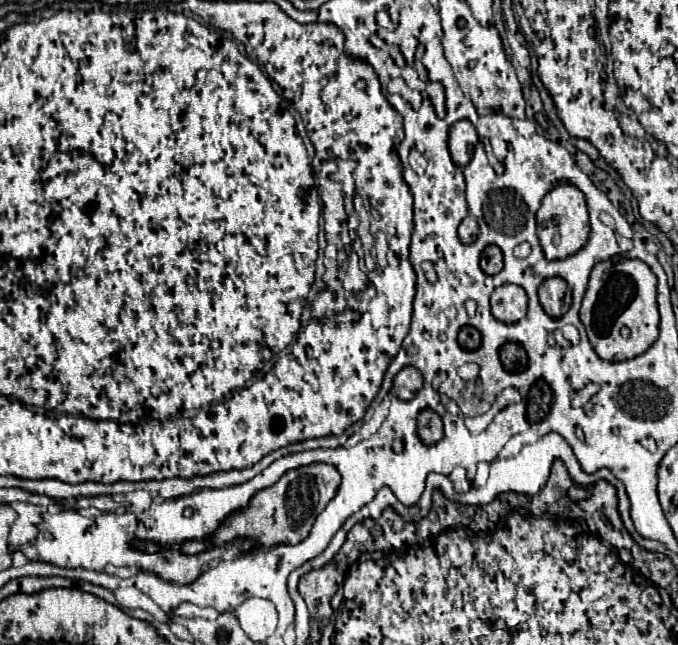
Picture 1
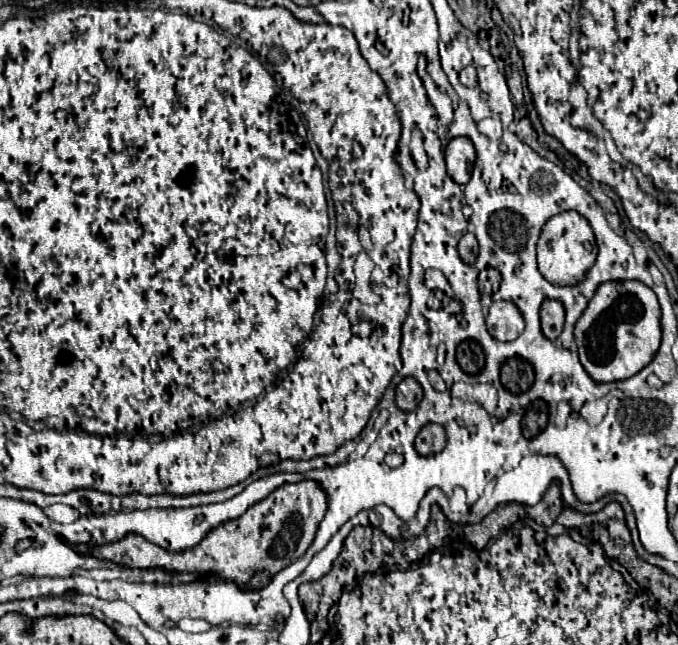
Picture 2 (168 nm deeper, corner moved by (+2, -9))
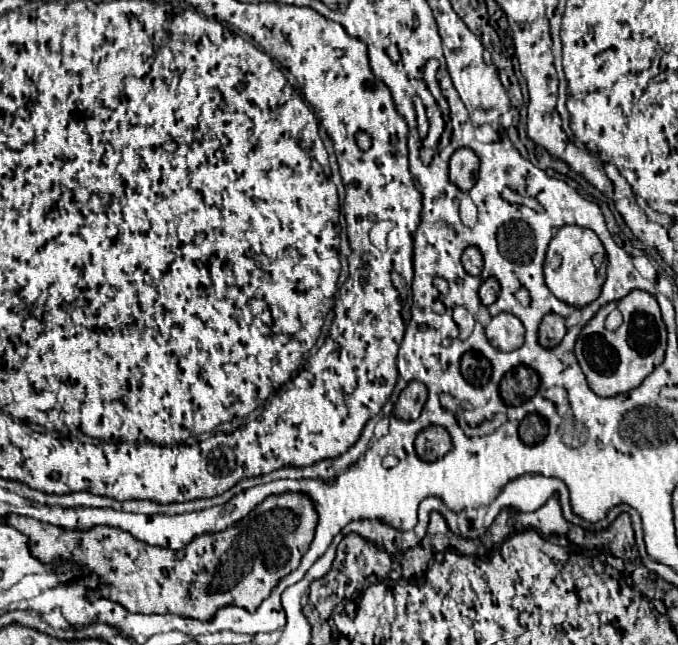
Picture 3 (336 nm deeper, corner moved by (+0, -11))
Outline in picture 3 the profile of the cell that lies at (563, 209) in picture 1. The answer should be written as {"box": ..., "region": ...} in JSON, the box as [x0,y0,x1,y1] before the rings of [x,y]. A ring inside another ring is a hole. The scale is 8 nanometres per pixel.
{"box":[544,226,606,308],"region":[[[562,226],[548,246],[546,262],[544,262],[544,276],[546,276],[546,284],[550,292],[558,300],[574,308],[584,308],[586,304],[598,298],[598,292],[602,290],[602,284],[606,280],[606,258],[604,258],[602,242],[588,228]]]}

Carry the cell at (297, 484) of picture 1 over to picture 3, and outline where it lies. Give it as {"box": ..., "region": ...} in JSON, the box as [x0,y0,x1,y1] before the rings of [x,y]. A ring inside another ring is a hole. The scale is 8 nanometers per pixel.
{"box":[4,492,318,622],"region":[[[286,492],[280,496],[268,496],[242,522],[222,532],[206,532],[206,534],[196,536],[182,550],[150,546],[146,542],[136,540],[132,534],[112,528],[112,526],[94,526],[90,530],[64,530],[60,526],[44,524],[40,520],[18,516],[18,514],[8,514],[4,518],[4,524],[14,526],[18,532],[28,536],[30,554],[42,564],[74,562],[84,572],[94,574],[98,578],[98,586],[90,590],[90,600],[108,598],[108,600],[122,604],[128,612],[138,612],[138,614],[168,614],[170,612],[170,614],[206,622],[206,620],[212,620],[220,608],[226,608],[230,604],[246,608],[248,612],[254,612],[270,596],[272,588],[286,574],[298,568],[300,558],[306,554],[314,538],[316,520],[318,520],[318,514],[308,496]]]}

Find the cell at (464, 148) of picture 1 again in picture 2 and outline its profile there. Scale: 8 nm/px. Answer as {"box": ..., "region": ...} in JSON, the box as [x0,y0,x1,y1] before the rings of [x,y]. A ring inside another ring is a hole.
{"box":[446,138,476,184],"region":[[[452,138],[446,146],[446,166],[448,166],[448,174],[454,182],[458,184],[466,184],[470,180],[470,172],[476,160],[476,152],[474,152],[474,144],[470,138]]]}

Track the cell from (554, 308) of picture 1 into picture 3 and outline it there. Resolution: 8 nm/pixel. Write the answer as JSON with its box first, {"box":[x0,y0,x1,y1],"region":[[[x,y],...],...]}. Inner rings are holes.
{"box":[538,314,566,348],"region":[[[546,314],[538,330],[538,342],[542,348],[554,348],[562,342],[564,334],[566,334],[564,318],[558,314]]]}

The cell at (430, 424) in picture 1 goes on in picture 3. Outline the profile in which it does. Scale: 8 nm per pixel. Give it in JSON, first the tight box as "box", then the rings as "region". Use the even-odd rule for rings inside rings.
{"box":[414,426,452,462],"region":[[[428,426],[416,436],[414,448],[416,448],[416,454],[422,460],[434,462],[434,460],[442,458],[446,452],[450,452],[452,440],[450,440],[450,434],[446,432],[446,428],[442,428],[442,426]]]}

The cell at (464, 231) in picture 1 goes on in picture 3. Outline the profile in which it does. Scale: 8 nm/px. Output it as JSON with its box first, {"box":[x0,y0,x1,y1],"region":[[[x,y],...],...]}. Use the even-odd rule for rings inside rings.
{"box":[462,246,482,276],"region":[[[474,246],[466,248],[464,254],[462,254],[462,266],[470,276],[480,276],[480,272],[482,272],[482,254],[480,254],[480,250],[474,248]]]}

